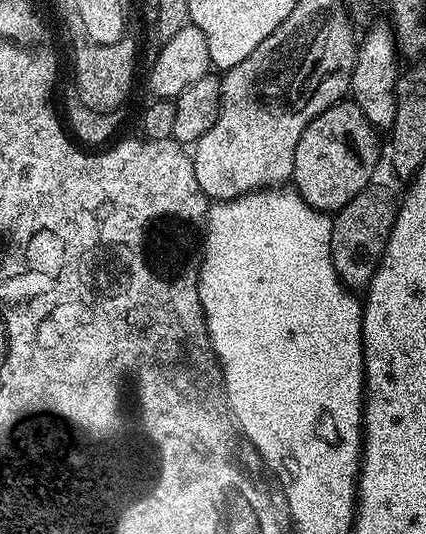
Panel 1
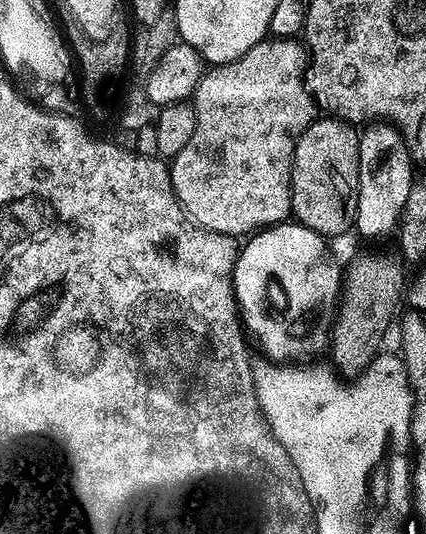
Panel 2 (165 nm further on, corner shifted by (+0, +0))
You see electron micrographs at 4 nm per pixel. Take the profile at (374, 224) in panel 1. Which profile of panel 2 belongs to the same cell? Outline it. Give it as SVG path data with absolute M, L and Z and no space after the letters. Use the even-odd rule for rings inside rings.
M368 252L365 256L354 257L348 268L346 264L343 269L342 287L338 297L340 313L336 316L332 336L330 332L330 348L332 344L332 358L337 364L335 367L341 373L346 372L349 375L347 377L358 376L377 356L381 351L380 343L383 342L392 319L394 324L401 311L402 297L406 292L405 265L395 255L393 256L387 256L384 252Z

